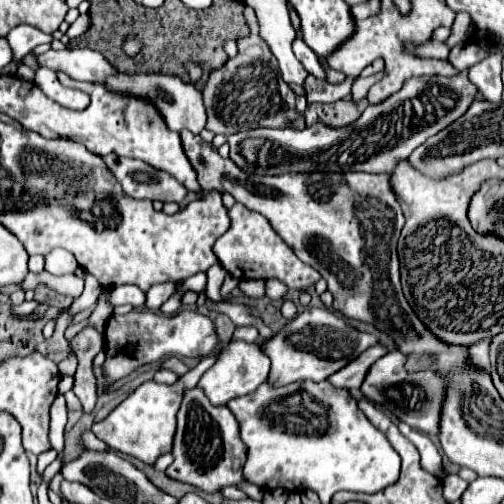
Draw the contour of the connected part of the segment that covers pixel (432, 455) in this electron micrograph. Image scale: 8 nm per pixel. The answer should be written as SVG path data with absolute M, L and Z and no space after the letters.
M399 423L399 431L419 449L419 453L421 453L421 465L423 465L427 471L431 471L433 475L441 477L441 455L439 455L439 451L437 451L435 443L433 443L425 433L415 431L415 429L411 429L411 427L405 425L405 423Z

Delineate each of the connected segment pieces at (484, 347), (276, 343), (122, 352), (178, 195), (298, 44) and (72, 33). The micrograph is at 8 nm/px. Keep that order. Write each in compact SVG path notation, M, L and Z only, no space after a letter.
M483 339L475 345L469 345L469 361L471 361L471 369L483 369L487 375L491 373L489 339Z
M307 307L293 321L289 321L273 339L265 343L265 353L271 357L269 381L275 385L287 385L293 381L311 379L315 383L327 381L333 373L343 369L349 361L359 357L379 339L371 333L361 333L347 325L327 307Z
M133 309L127 315L111 315L105 325L105 363L103 363L103 375L105 385L103 391L107 393L109 387L139 369L141 365L161 361L171 355L181 357L205 357L209 355L219 343L219 337L215 333L215 327L209 317L183 309L177 315L163 315L149 309Z
M107 155L103 159L117 177L117 181L123 185L123 191L133 199L181 203L187 195L183 183L179 183L169 173L153 169L151 165L139 159L117 157L117 155Z
M297 35L297 39L293 41L293 53L295 53L295 57L303 63L303 67L311 73L311 75L315 75L315 77L319 77L319 79L325 79L325 71L323 71L323 67L321 67L321 63L319 63L319 59L317 59L317 55L303 43L303 39Z
M85 13L85 15L79 15L77 21L69 25L69 29L67 29L67 37L69 37L69 39L75 39L75 37L83 35L83 33L89 29L89 25L91 25L89 15L87 15L87 13Z

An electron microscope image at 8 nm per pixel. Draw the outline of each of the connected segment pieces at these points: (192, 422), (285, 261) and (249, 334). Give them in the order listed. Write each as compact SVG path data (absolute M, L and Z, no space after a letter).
M191 387L187 389L187 393L183 393L173 443L175 461L167 469L167 475L183 483L191 483L203 491L219 493L221 487L245 481L243 465L247 453L243 447L245 445L239 437L239 423L235 415L227 407L211 405L199 387Z
M235 203L229 209L228 215L231 220L229 229L215 241L213 253L229 275L237 279L279 279L289 289L307 289L321 279L321 275L313 267L305 265L285 245L285 241L273 231L273 227L263 215L247 209L240 203Z
M253 325L237 327L235 333L233 333L233 339L243 339L243 341L247 341L247 343L253 343L253 341L259 339L259 331L257 331L257 327L253 327Z

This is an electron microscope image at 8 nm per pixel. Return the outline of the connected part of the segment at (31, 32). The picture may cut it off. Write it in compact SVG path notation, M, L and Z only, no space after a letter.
M21 24L7 35L7 41L11 45L13 61L20 62L25 55L31 53L38 45L50 44L53 37L35 27Z

